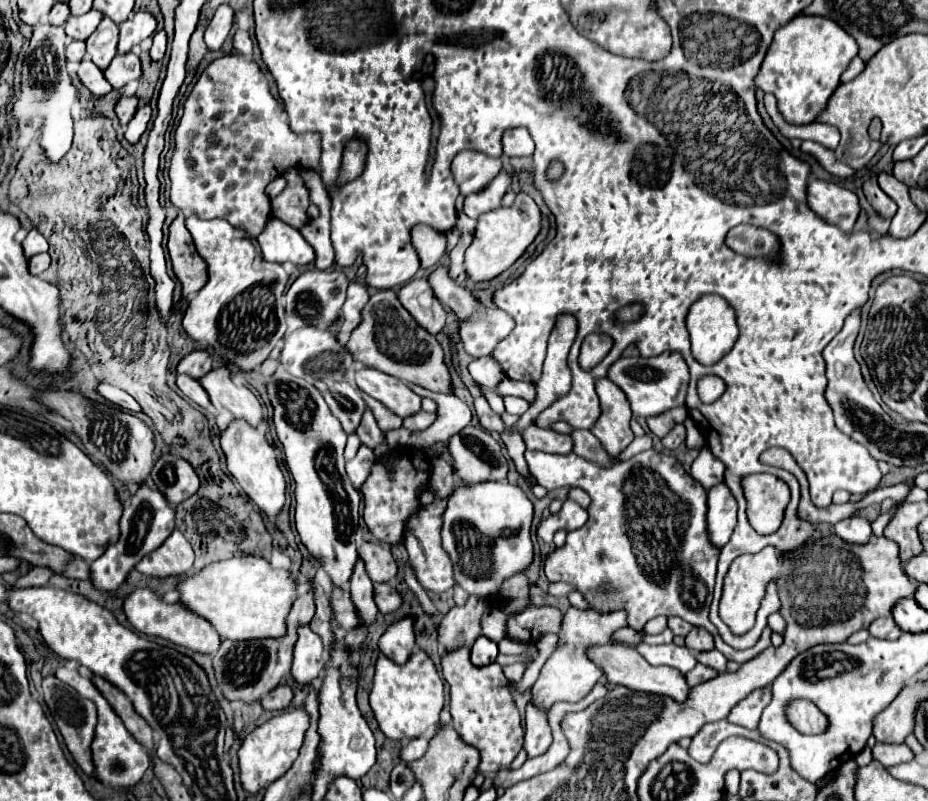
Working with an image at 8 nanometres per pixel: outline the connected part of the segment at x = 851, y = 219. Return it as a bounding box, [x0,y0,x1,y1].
[809,180,859,234]

